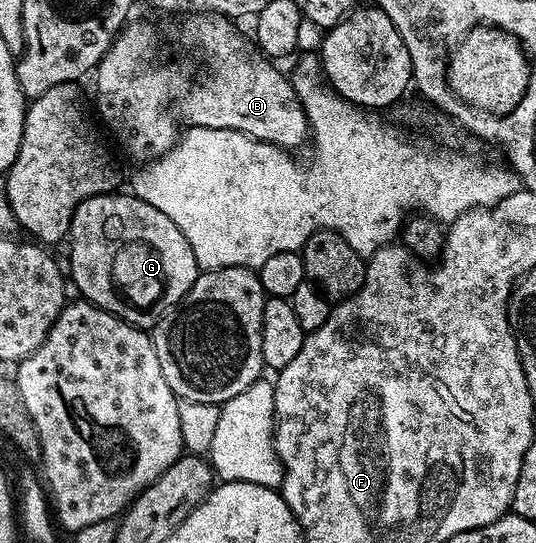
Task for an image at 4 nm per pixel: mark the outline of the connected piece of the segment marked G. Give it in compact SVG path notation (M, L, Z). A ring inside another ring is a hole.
M121 194L87 197L87 201L75 208L73 218L67 223L67 271L71 276L72 286L74 283L85 294L82 296L88 302L119 316L135 327L149 329L188 293L197 280L199 268L191 245L187 245L187 237L179 233L179 225L175 225L175 221L171 221L167 213L159 213L155 205L147 205L147 201L135 194Z

